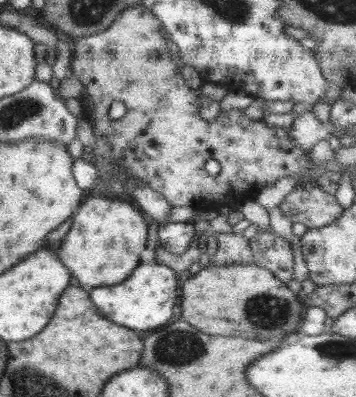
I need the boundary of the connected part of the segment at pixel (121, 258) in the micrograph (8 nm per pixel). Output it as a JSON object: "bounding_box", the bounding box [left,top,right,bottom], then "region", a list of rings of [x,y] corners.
{"bounding_box":[58,196,148,287],"region":[[[97,196],[88,198],[78,206],[78,213],[72,219],[72,227],[68,235],[64,237],[64,243],[58,251],[58,259],[70,269],[70,273],[80,281],[80,285],[86,287],[102,287],[102,285],[114,285],[124,281],[140,263],[140,253],[146,248],[148,241],[148,219],[144,213],[134,205],[122,201],[119,198],[106,198]]]}

